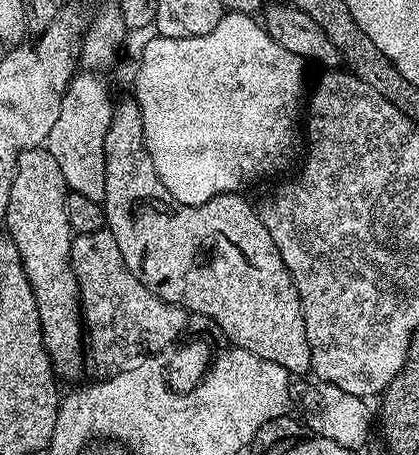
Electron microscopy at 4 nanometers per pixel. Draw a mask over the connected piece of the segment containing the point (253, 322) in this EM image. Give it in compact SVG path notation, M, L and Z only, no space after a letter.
M133 99L119 100L115 104L110 130L104 139L104 151L106 174L102 204L106 211L106 228L116 239L128 271L162 301L214 320L231 346L278 363L291 375L309 374L310 348L304 331L300 295L284 259L280 259L268 227L264 227L259 210L255 206L253 209L238 193L213 197L203 205L176 207L146 150L140 107Z

